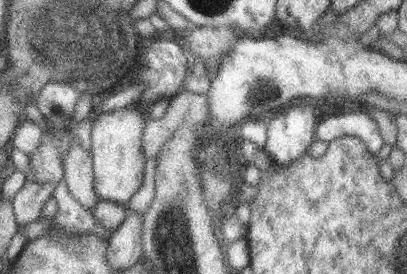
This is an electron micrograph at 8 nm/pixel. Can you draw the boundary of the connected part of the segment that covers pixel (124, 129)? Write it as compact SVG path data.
M136 105L124 106L110 112L92 115L90 125L90 156L93 194L124 208L140 187L146 156L142 154L142 129L146 120Z

